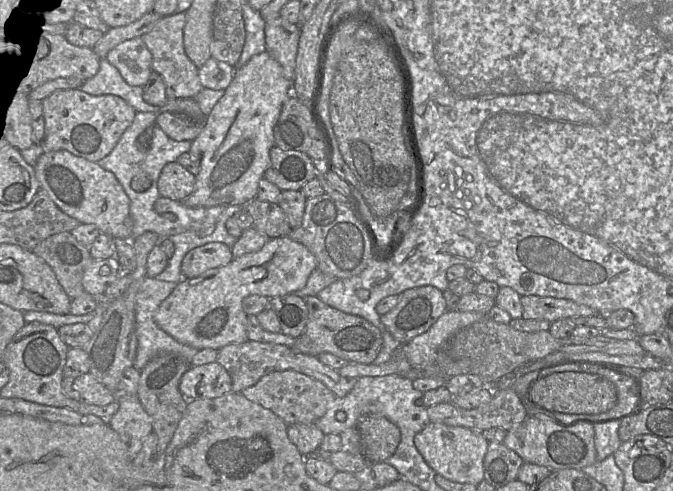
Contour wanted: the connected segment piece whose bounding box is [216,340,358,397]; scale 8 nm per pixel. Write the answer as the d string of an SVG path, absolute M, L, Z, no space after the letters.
M251 340L224 346L218 350L216 361L229 373L234 392L241 392L243 389L255 385L266 374L284 370L294 370L322 382L336 397L346 396L358 380L358 378L341 376L337 370L320 362L316 356L294 352L286 345Z

